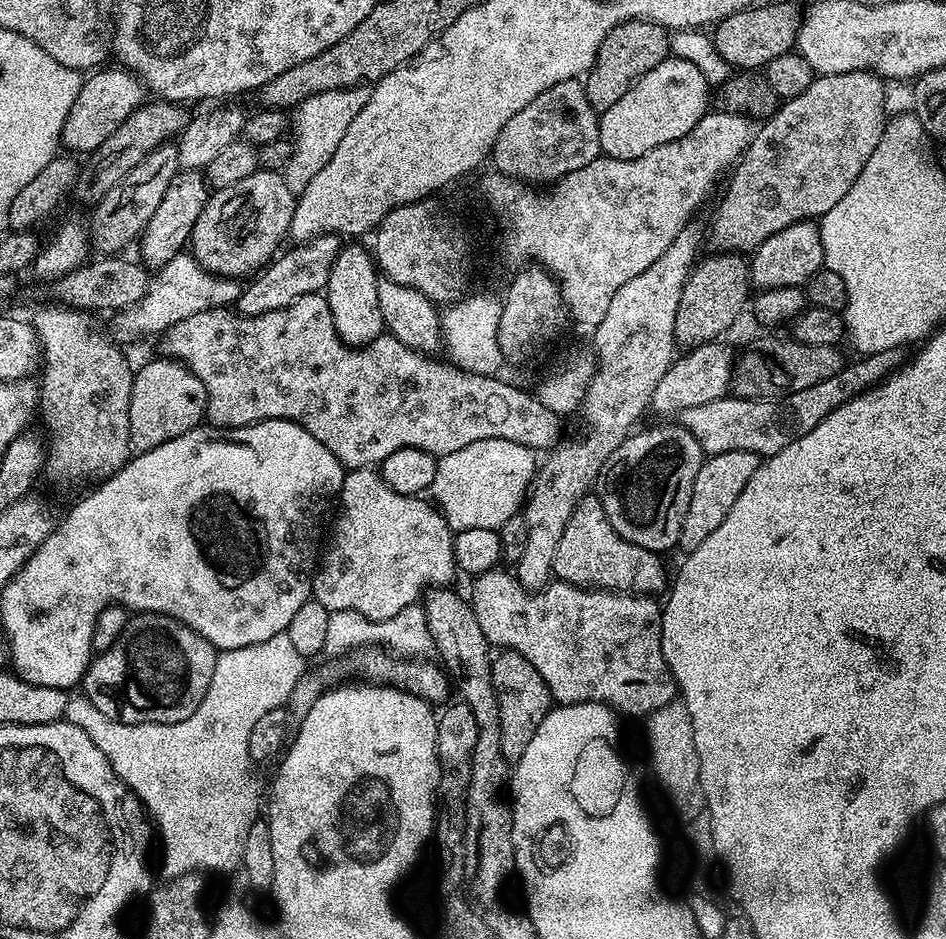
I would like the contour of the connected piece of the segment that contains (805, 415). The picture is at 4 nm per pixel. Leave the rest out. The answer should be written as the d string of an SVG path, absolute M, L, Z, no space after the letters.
M904 348L882 350L878 354L860 356L856 361L845 363L844 367L821 384L806 390L791 393L788 408L779 399L743 400L741 396L729 394L722 400L706 402L706 406L690 406L678 413L678 423L698 438L702 450L708 456L726 454L730 450L746 450L761 458L778 454L791 440L802 434L810 434L826 414L838 410L850 398L874 388L895 372L906 359Z

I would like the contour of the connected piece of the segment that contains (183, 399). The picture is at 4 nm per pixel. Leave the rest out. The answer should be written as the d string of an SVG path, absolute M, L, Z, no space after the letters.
M159 358L135 369L132 377L132 393L130 394L130 438L132 447L137 453L154 450L154 446L162 446L162 442L170 442L190 430L201 427L208 411L208 395L206 386L179 360Z

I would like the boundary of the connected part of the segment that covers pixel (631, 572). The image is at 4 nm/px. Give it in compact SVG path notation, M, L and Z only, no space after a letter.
M589 494L578 502L578 506L574 506L574 514L570 514L566 530L562 530L558 551L554 553L552 575L557 581L576 588L656 596L670 584L670 572L664 569L660 560L663 559L657 553L634 546L634 542L626 542L626 538L610 526L599 495Z

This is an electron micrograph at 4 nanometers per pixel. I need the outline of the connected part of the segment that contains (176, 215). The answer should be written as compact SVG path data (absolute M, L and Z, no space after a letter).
M181 170L176 173L161 204L158 205L158 210L154 210L154 218L150 218L138 240L140 252L144 255L143 263L149 269L160 269L166 262L170 262L170 258L185 251L186 245L192 239L194 222L198 222L198 214L202 214L209 195L210 185L203 171Z

